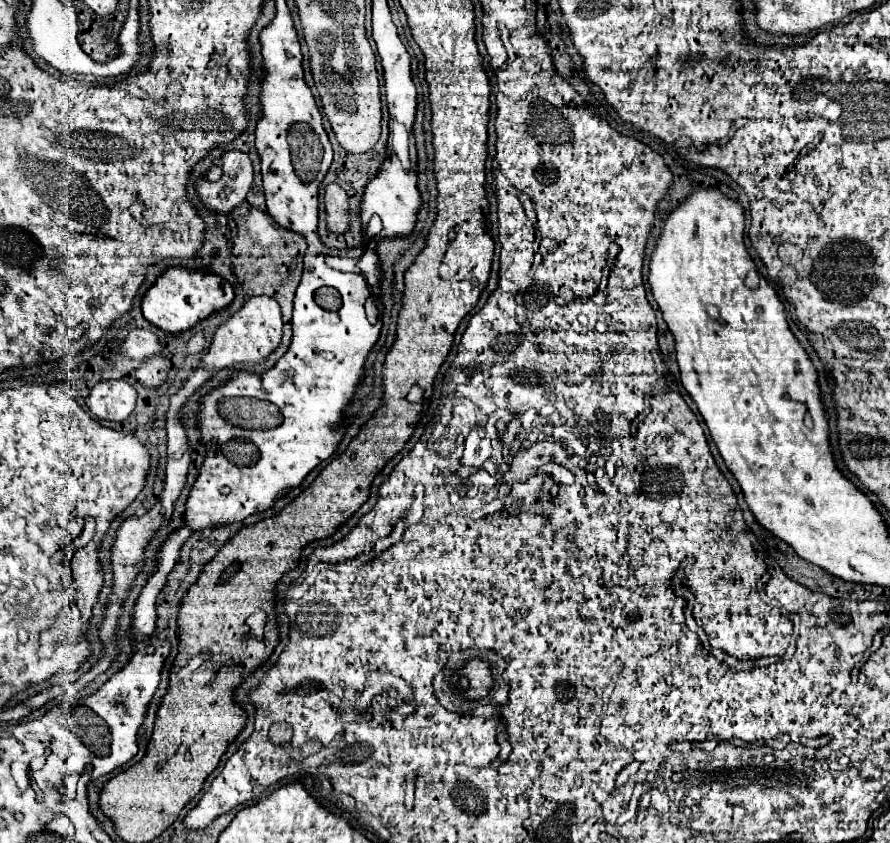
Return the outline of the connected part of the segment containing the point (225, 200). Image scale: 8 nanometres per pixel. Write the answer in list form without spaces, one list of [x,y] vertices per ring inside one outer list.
[[[239,150],[225,152],[221,158],[223,176],[219,182],[197,182],[197,192],[201,200],[215,212],[231,212],[239,206],[253,182],[253,166],[247,154]]]

